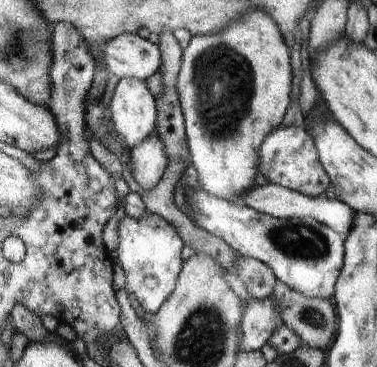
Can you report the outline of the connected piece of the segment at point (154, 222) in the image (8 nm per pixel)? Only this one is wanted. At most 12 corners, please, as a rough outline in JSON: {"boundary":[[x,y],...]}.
{"boundary":[[156,214],[119,221],[125,289],[151,318],[184,247]]}

